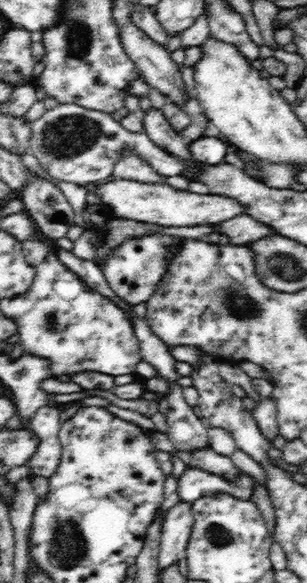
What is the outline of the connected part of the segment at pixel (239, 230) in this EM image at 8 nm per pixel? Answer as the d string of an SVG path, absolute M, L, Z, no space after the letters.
M240 214L226 222L210 225L220 229L222 234L226 234L230 239L230 245L234 246L247 246L256 240L262 240L261 238L278 235L275 228L262 224L247 214Z

